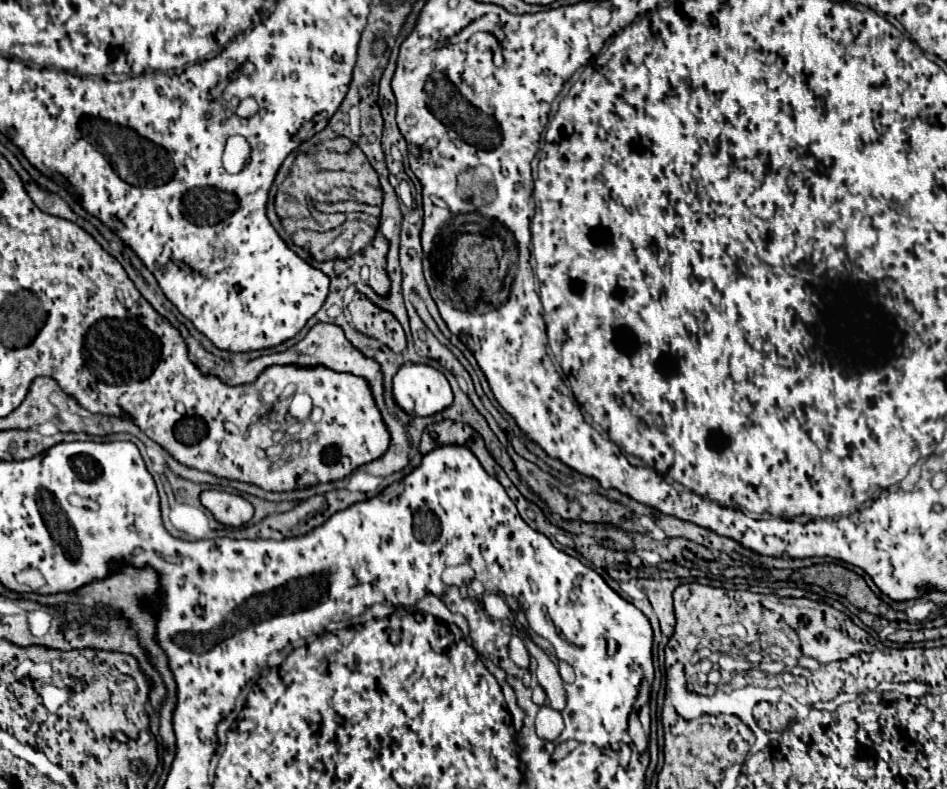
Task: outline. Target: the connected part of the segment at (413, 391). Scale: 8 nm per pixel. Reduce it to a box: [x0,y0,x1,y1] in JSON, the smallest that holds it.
[392,362,454,416]

